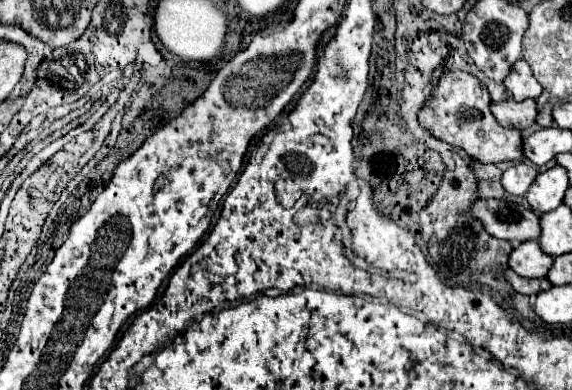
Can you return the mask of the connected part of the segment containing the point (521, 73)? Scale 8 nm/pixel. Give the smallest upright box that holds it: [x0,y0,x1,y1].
[505,59,543,101]

